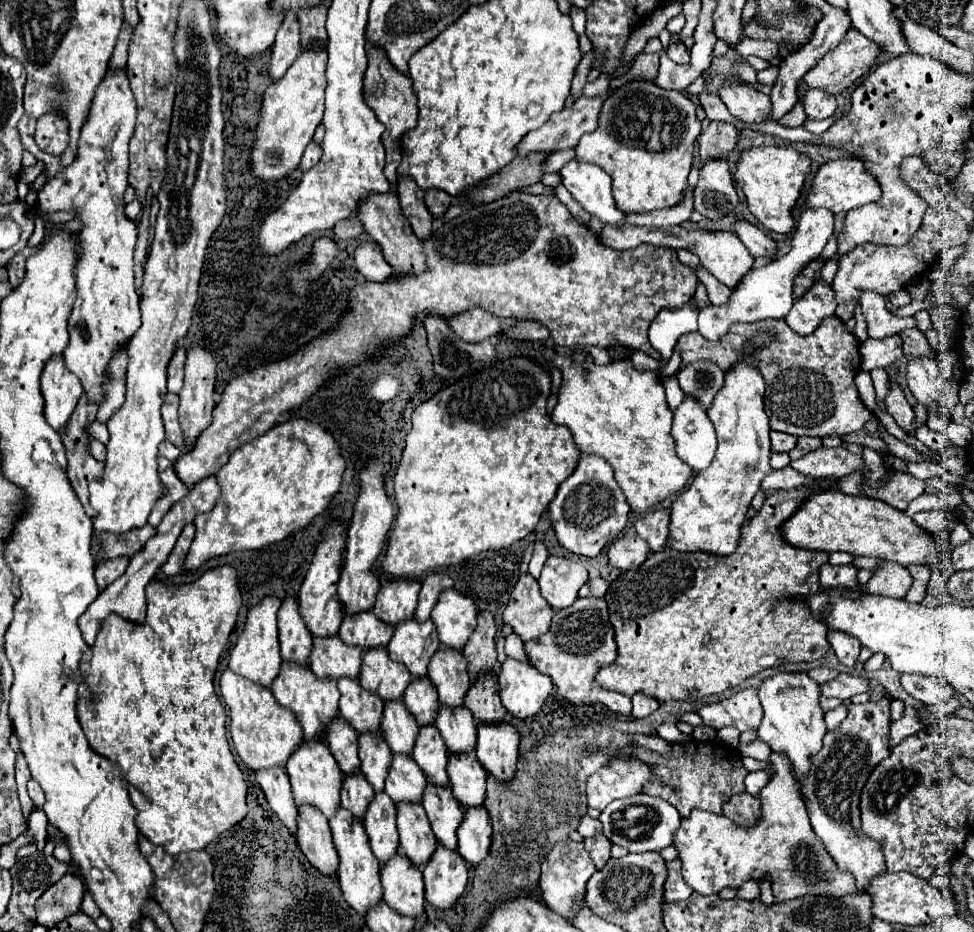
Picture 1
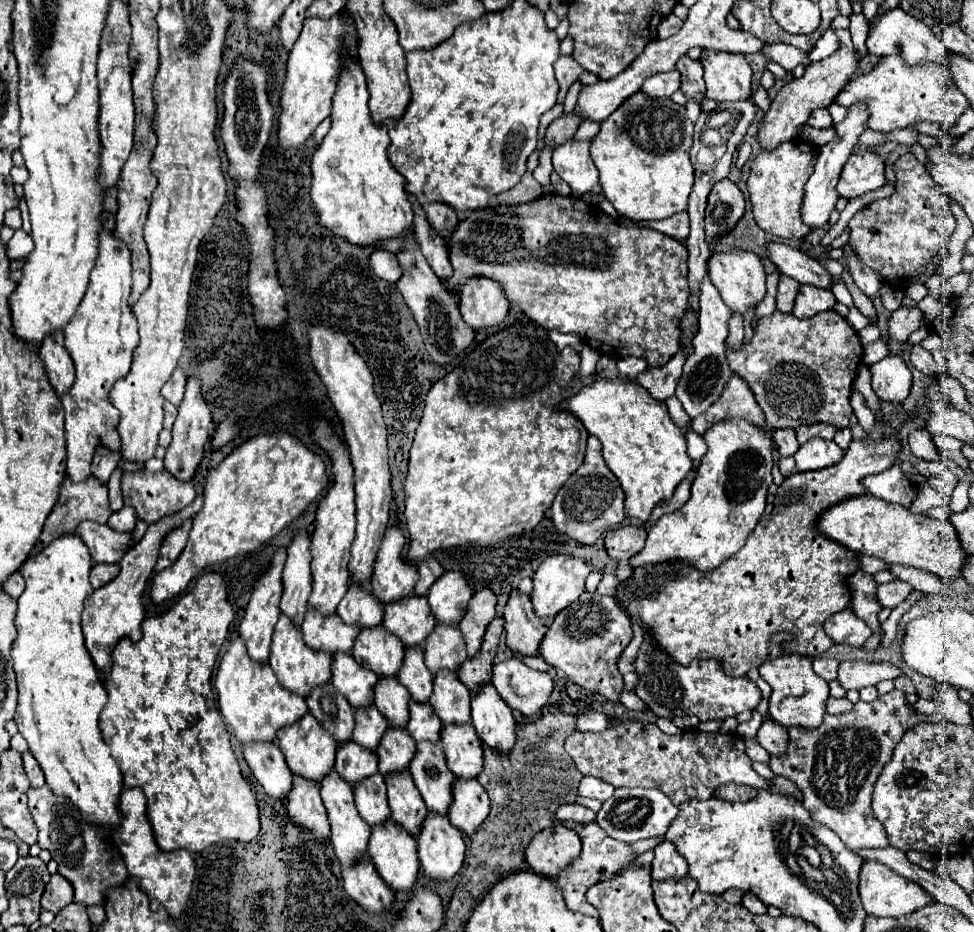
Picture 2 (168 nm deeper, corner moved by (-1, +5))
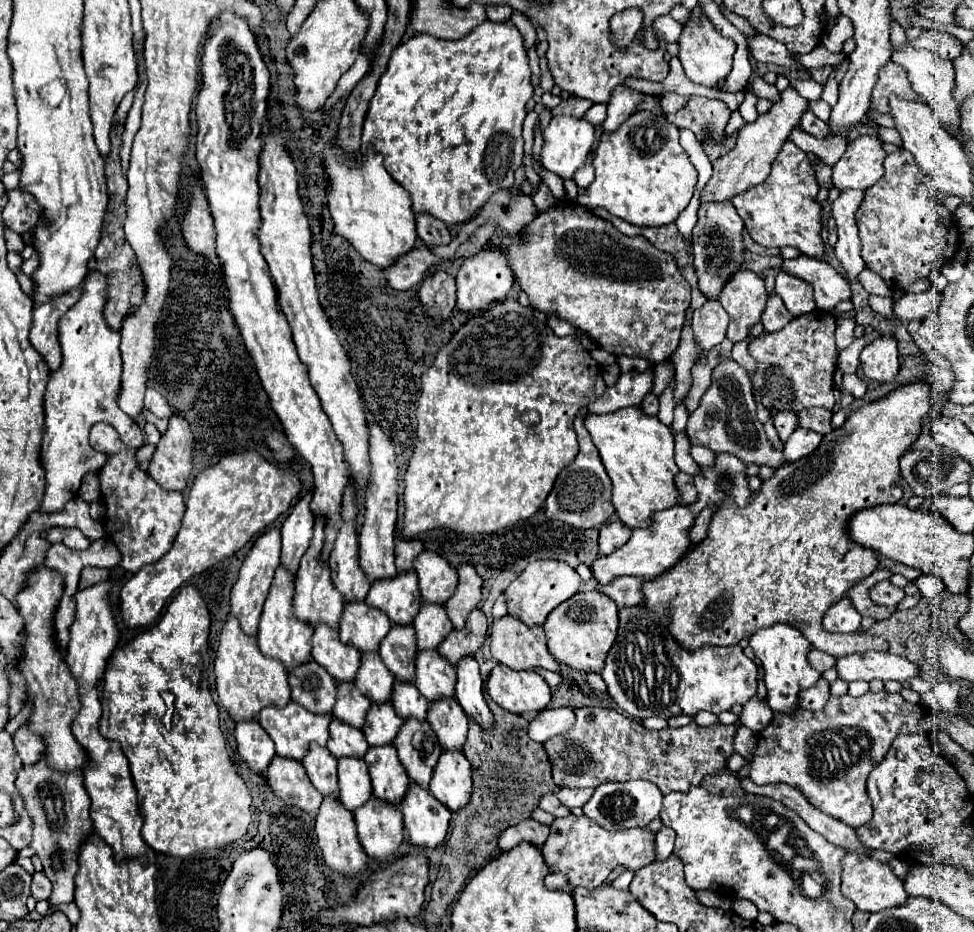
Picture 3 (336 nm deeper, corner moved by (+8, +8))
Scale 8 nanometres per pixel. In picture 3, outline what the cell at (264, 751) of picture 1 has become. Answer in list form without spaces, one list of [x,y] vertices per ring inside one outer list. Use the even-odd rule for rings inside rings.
[[[233,614],[227,616],[219,636],[219,646],[215,652],[215,684],[223,708],[235,722],[255,718],[255,714],[269,704],[285,706],[291,700],[285,666],[281,666],[275,658],[263,656],[257,646],[257,638],[243,634],[239,620]]]

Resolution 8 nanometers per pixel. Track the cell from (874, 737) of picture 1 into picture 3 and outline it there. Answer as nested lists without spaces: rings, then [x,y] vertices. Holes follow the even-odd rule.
[[[881,690],[877,694],[867,692],[859,698],[853,698],[849,694],[831,696],[827,700],[827,706],[819,712],[809,712],[803,708],[795,710],[793,714],[777,712],[771,724],[763,732],[759,732],[749,778],[759,786],[783,782],[793,788],[799,788],[815,808],[823,810],[825,814],[831,814],[833,818],[849,824],[851,828],[857,828],[861,824],[867,824],[873,814],[871,800],[865,790],[867,776],[885,758],[895,736],[927,734],[933,728],[933,724],[935,724],[935,714],[929,706],[909,704],[907,700],[903,700],[901,694],[889,694]]]

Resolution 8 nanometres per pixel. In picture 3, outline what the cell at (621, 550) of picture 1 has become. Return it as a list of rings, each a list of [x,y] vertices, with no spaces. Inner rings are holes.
[[[619,520],[607,522],[599,530],[599,552],[607,556],[617,548],[621,548],[629,538],[631,538],[631,528],[627,528],[623,522]]]

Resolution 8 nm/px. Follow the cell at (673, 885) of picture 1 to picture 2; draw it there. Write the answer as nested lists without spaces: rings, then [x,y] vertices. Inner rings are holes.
[[[662,841],[656,849],[654,849],[656,857],[652,861],[652,877],[656,881],[662,879],[684,879],[688,875],[688,867],[684,857],[680,857],[680,853],[676,851],[676,847],[670,841]]]

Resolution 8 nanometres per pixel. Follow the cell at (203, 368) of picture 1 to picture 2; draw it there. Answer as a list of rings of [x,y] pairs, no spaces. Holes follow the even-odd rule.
[[[188,377],[186,383],[186,393],[182,403],[178,405],[178,417],[174,421],[172,427],[172,443],[166,449],[166,457],[164,457],[164,467],[166,471],[170,471],[176,479],[180,481],[190,481],[200,459],[204,457],[204,445],[210,439],[210,431],[214,427],[214,419],[212,419],[212,411],[208,409],[204,397],[202,397],[202,389],[200,389],[200,379],[198,377]]]

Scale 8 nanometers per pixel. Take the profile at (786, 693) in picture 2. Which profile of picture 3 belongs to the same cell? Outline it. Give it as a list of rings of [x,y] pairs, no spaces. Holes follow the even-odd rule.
[[[775,624],[775,626],[767,626],[755,632],[749,638],[749,646],[763,664],[769,706],[775,712],[793,712],[799,706],[799,692],[809,686],[815,686],[815,682],[821,678],[821,674],[815,668],[811,668],[807,662],[807,652],[811,650],[811,644],[793,626]]]

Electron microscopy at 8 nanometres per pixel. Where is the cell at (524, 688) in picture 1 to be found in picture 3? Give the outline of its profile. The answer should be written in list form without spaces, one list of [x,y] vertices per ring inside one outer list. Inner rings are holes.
[[[503,664],[493,668],[487,694],[501,708],[519,716],[541,712],[551,702],[551,690],[537,672],[515,672]]]

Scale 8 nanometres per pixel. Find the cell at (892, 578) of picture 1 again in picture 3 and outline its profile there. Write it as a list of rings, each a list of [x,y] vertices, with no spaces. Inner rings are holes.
[[[881,580],[869,590],[869,598],[875,604],[885,604],[885,606],[899,604],[903,600],[903,596],[905,596],[905,592],[901,588],[897,588],[895,584],[891,584],[889,580]]]

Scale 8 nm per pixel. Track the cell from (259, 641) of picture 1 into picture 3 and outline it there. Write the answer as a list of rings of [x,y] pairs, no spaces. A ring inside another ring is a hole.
[[[269,528],[265,534],[261,534],[249,554],[245,556],[243,564],[241,564],[241,570],[239,570],[239,578],[231,590],[231,612],[239,618],[241,622],[241,628],[243,632],[255,636],[257,634],[257,626],[259,626],[259,618],[261,618],[261,610],[263,610],[263,602],[267,598],[267,592],[269,592],[269,586],[273,582],[273,572],[275,568],[279,566],[279,560],[281,560],[281,534],[279,534],[281,528]]]

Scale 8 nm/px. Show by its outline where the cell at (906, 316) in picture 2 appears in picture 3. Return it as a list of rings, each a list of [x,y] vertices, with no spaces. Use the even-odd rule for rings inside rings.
[[[929,288],[917,294],[905,294],[899,302],[895,302],[895,316],[901,320],[923,320],[931,310],[941,304],[941,292],[937,288]]]

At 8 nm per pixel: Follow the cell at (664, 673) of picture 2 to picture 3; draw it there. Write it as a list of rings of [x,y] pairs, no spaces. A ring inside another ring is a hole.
[[[643,604],[619,608],[619,630],[611,646],[601,678],[607,684],[609,696],[633,718],[661,716],[671,718],[679,714],[695,716],[701,710],[719,714],[731,710],[733,704],[743,704],[757,692],[757,666],[749,660],[741,646],[703,646],[699,650],[685,650],[667,630],[659,614]],[[637,634],[647,634],[647,644],[641,646]],[[635,650],[643,650],[643,666],[635,660]]]

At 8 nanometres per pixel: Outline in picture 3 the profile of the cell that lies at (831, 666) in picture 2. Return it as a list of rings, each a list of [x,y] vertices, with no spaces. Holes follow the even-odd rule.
[[[811,650],[809,652],[809,664],[817,670],[817,672],[825,672],[827,668],[831,668],[831,666],[835,666],[835,656],[831,656],[831,654],[827,654],[827,652],[821,652],[821,650]]]

